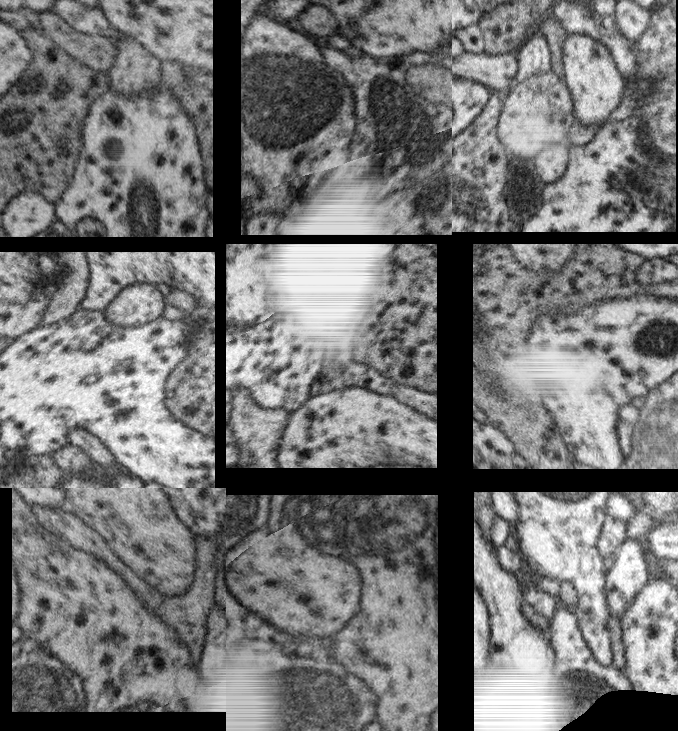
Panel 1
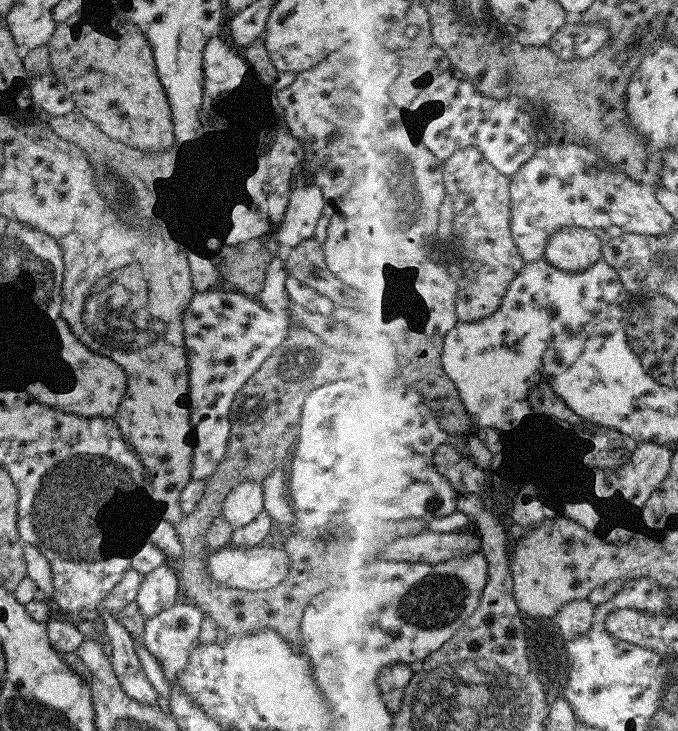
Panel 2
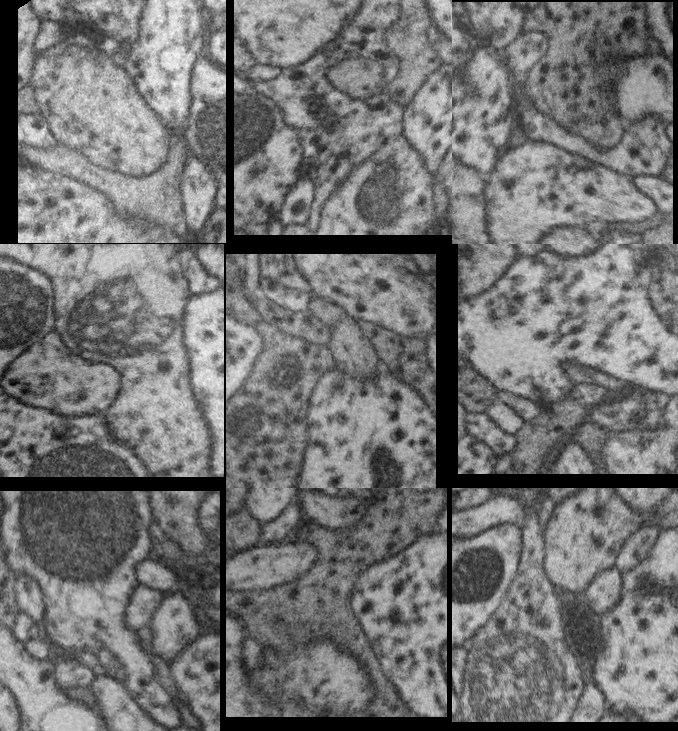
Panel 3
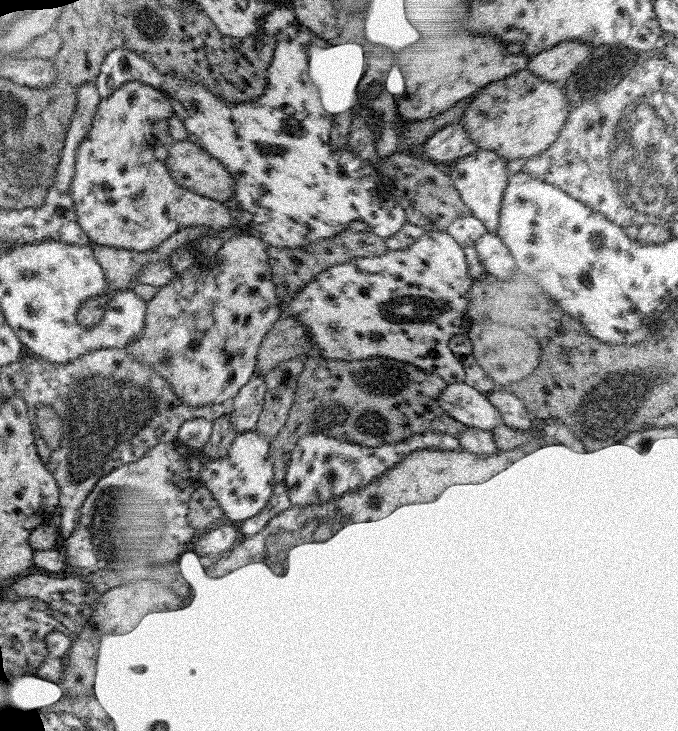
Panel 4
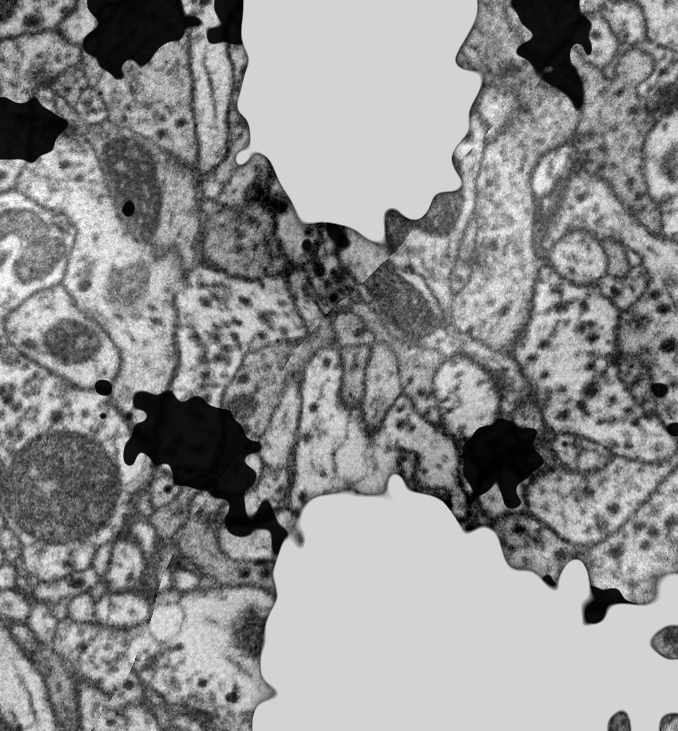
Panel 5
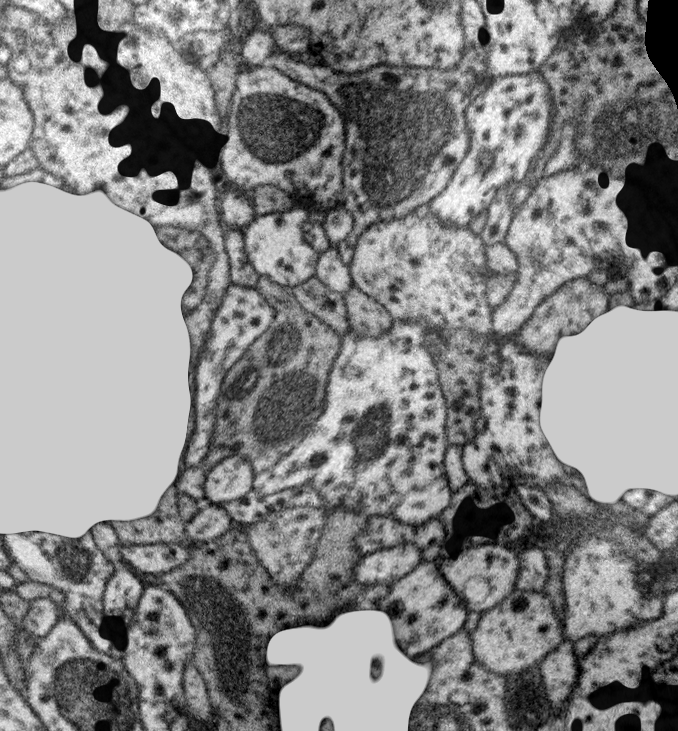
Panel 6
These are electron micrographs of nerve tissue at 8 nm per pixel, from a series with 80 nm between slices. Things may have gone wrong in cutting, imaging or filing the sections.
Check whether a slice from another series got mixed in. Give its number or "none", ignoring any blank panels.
none

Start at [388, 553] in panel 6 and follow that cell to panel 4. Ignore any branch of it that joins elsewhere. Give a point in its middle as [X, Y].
[496, 258]

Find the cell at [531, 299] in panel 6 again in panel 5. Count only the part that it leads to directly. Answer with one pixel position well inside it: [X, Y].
[663, 329]

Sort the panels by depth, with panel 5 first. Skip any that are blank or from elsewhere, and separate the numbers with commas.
5, 2, 3, 1, 4, 6

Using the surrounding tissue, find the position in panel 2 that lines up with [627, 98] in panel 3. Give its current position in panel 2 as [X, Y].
[670, 109]

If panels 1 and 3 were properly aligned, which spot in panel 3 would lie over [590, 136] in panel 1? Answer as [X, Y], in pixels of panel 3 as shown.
[648, 550]

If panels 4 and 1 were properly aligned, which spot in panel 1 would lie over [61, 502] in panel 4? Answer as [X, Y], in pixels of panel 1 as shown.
[356, 51]

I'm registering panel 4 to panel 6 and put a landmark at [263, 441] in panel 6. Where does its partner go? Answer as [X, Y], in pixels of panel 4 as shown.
[412, 382]

